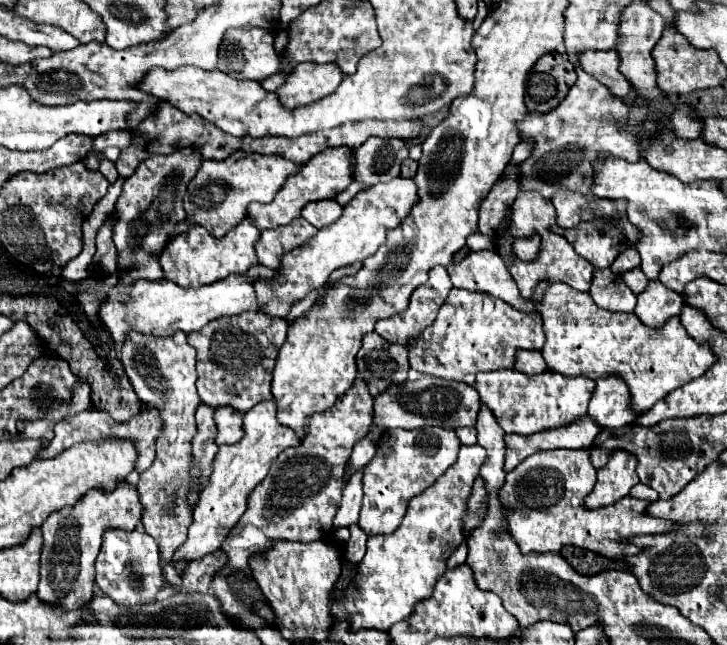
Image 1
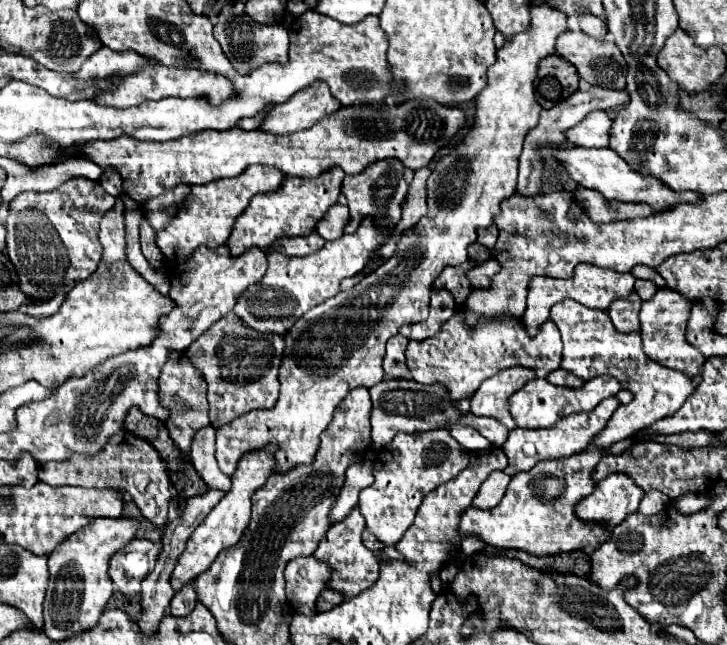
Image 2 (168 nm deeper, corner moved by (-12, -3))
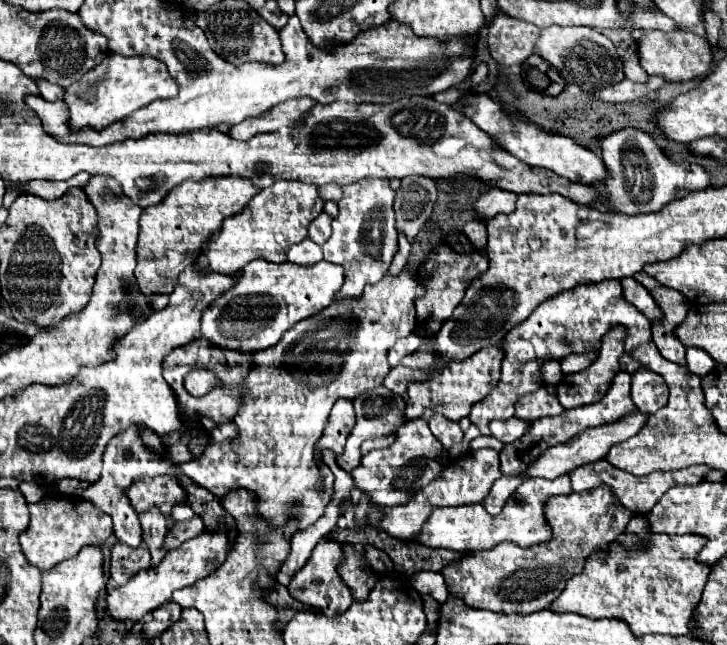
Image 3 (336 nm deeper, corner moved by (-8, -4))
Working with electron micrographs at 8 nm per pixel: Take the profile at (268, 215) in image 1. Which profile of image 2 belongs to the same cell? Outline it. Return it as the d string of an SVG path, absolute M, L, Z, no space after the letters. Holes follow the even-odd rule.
M334 167L332 171L326 171L324 175L314 179L286 177L280 189L274 191L272 195L256 195L244 209L244 213L236 219L236 225L228 239L228 253L240 257L244 251L252 247L258 247L264 253L268 253L282 237L298 237L312 233L316 223L328 211L328 207L336 203L342 179L344 171L340 171L340 167Z

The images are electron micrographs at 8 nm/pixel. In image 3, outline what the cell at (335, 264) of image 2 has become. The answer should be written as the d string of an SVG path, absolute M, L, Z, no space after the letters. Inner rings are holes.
M264 258L252 260L244 266L244 276L234 288L230 288L208 312L202 316L202 338L210 340L220 348L256 352L276 344L282 334L292 328L298 320L316 316L342 288L344 268L340 264L330 264L320 260L312 266L300 266L292 262L272 264Z

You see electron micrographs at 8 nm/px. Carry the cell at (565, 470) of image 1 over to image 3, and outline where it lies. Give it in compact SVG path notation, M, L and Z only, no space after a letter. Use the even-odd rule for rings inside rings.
M562 474L554 480L546 478L526 478L516 492L512 494L512 500L508 500L498 516L486 514L482 510L482 504L466 504L466 506L456 506L456 508L440 508L432 512L428 524L424 524L418 542L430 548L448 548L448 550L458 550L458 552L474 552L474 550L490 550L502 542L514 542L520 548L532 548L536 544L544 544L552 540L552 528L546 520L544 506L548 502L548 496L560 496L560 494L570 494L572 484L570 484L570 474Z

